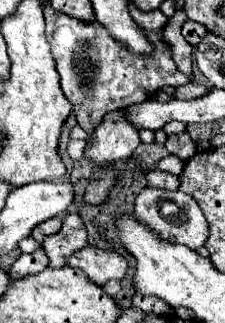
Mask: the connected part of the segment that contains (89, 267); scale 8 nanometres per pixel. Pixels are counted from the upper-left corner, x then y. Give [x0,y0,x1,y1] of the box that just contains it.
[66,246,128,284]

